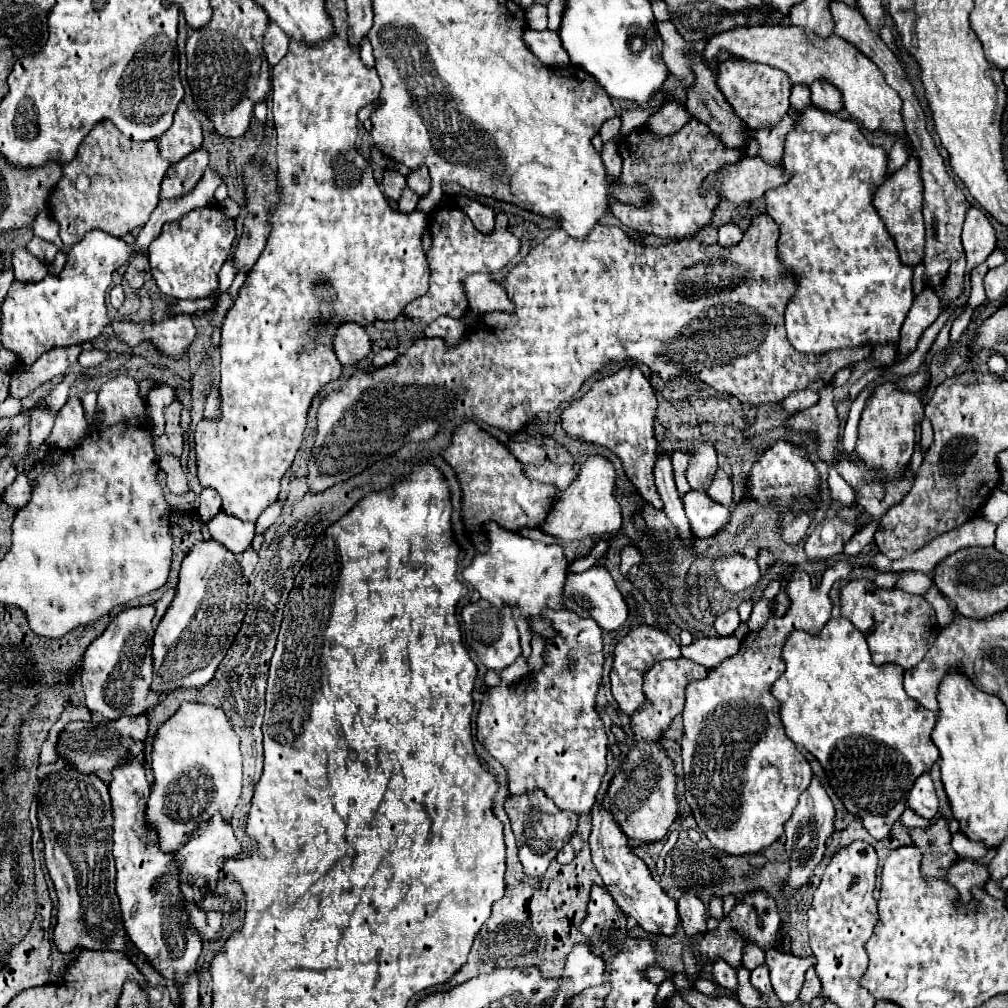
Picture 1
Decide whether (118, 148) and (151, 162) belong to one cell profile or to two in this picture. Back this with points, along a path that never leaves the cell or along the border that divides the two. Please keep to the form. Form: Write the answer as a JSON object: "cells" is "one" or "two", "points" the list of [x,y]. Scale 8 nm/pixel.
{"cells":"one","points":[[132,157]]}

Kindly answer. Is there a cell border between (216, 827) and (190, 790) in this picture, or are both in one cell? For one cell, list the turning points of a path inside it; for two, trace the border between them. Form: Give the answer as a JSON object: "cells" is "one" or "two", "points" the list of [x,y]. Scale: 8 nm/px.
{"cells":"two","points":[[173,854],[180,850],[184,841],[188,839],[188,835],[196,827],[211,820],[216,813],[219,813],[227,822],[230,822]]}

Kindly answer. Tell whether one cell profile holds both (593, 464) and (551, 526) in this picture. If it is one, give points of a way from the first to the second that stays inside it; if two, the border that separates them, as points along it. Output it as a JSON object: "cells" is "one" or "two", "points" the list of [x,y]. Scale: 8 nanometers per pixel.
{"cells":"one","points":[[585,506],[567,516]]}

